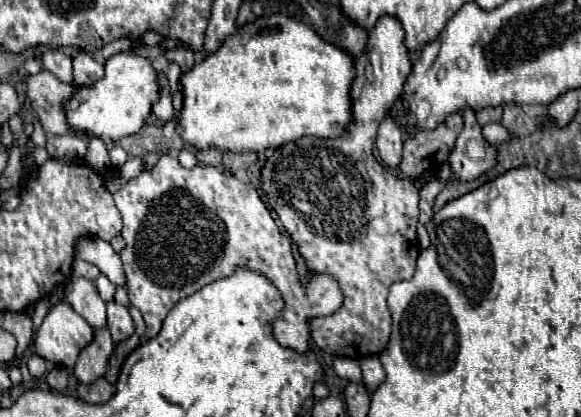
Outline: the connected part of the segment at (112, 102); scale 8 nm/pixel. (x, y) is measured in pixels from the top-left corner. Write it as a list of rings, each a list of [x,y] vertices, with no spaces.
[[[121,51],[105,61],[105,77],[91,85],[75,85],[75,93],[63,103],[65,117],[73,133],[99,137],[105,143],[137,133],[157,101],[159,85],[149,59],[133,51]]]

